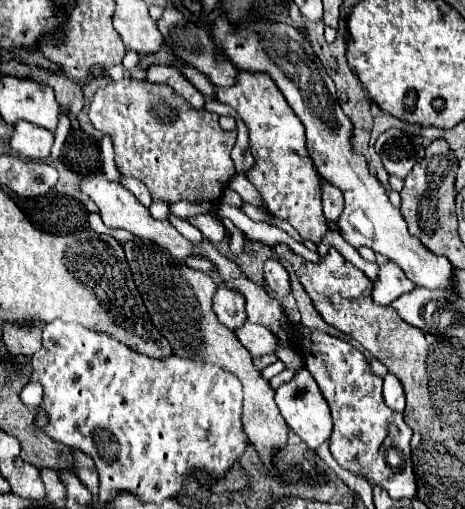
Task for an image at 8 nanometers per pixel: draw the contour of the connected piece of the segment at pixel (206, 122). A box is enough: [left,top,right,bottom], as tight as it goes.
[90,77,236,201]

